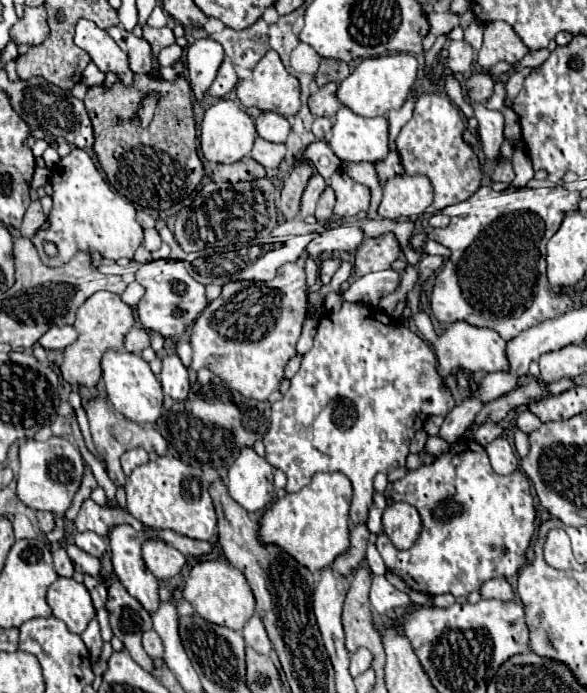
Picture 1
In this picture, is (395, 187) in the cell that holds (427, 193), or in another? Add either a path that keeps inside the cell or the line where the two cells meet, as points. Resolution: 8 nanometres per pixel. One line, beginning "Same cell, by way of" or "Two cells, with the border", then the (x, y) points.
Same cell, by way of (413, 181)

